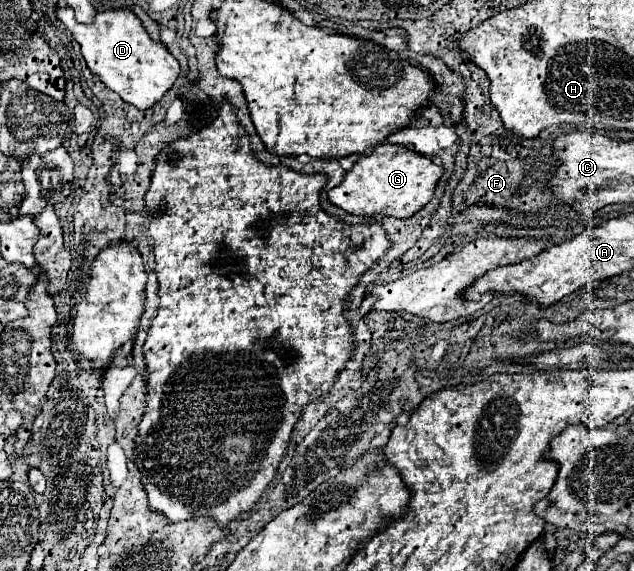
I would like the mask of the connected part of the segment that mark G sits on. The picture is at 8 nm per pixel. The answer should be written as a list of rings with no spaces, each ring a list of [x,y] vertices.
[[[379,144],[355,162],[343,182],[329,190],[327,198],[331,204],[357,216],[383,214],[393,218],[409,218],[431,200],[441,174],[443,166],[433,164],[431,158],[417,154],[415,150],[397,144]]]

